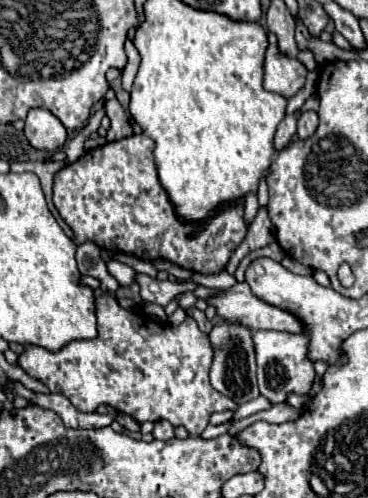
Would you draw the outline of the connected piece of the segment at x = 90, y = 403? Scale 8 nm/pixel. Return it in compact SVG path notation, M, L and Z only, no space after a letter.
M99 294L95 298L95 314L99 334L93 340L73 340L65 344L61 350L51 352L41 346L25 346L23 354L19 354L17 364L35 380L43 382L53 394L63 394L71 400L71 404L79 412L95 412L99 404L113 406L121 414L129 414L139 424L141 422L157 422L169 420L173 426L185 426L191 436L199 436L213 412L237 410L239 404L219 394L209 382L209 368L213 360L213 346L209 336L203 334L195 322L195 318L187 316L183 324L157 324L149 320L145 314L137 314L119 306L119 302L111 294Z

